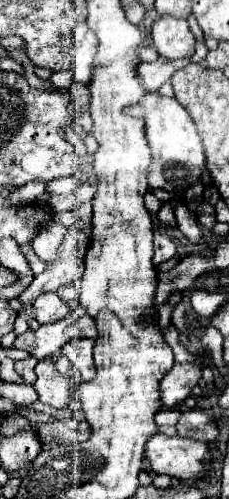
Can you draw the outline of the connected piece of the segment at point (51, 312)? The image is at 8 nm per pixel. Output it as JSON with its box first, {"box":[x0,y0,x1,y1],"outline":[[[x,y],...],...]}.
{"box":[34,293,70,325],"outline":[[[44,293],[34,301],[36,307],[36,319],[46,325],[46,323],[54,323],[58,319],[62,319],[70,307],[56,295],[56,293]]]}

